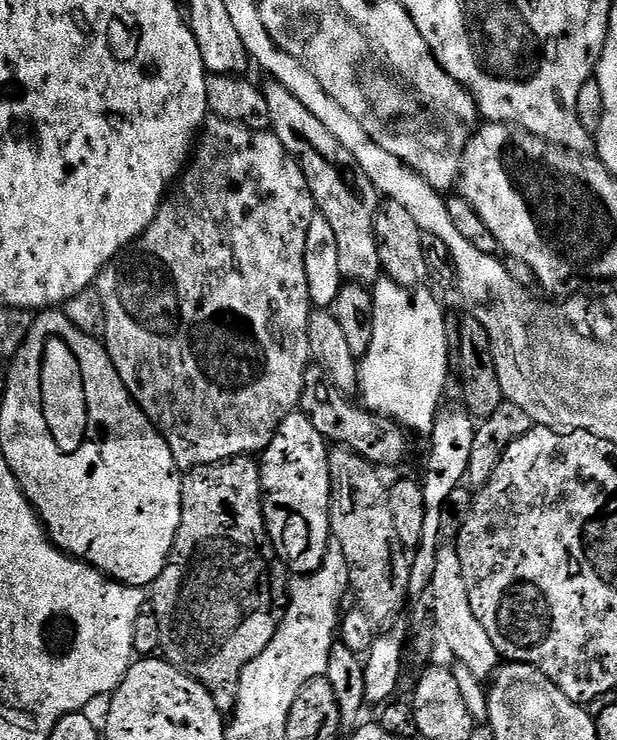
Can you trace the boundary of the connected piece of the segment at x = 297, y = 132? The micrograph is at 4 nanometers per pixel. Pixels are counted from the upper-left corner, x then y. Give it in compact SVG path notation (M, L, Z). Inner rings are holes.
M265 79L262 91L266 107L270 109L271 131L288 147L288 151L299 154L300 169L310 186L310 194L316 203L316 211L330 222L334 238L338 241L338 270L345 281L375 285L381 279L382 269L378 258L376 241L376 205L378 193L358 166L356 159L340 142L274 79ZM301 152L301 153L300 153Z

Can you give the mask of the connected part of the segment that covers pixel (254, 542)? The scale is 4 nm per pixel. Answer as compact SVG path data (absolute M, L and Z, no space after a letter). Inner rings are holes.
M251 455L235 456L232 460L226 460L219 466L205 466L197 468L191 474L185 475L182 480L182 518L178 526L178 534L174 538L172 553L168 555L168 565L158 574L158 578L150 586L150 607L158 614L158 626L162 626L162 642L160 652L163 659L173 664L182 674L190 678L200 677L200 662L210 660L222 652L222 648L230 642L230 638L258 612L272 612L274 606L278 606L282 600L290 599L290 579L283 562L276 559L276 551L268 537L268 527L264 521L264 487L260 481L259 463Z

